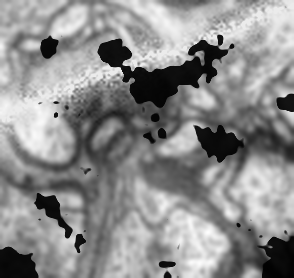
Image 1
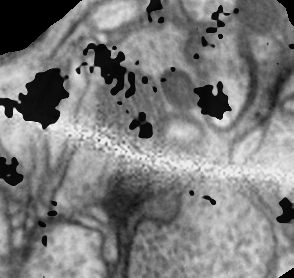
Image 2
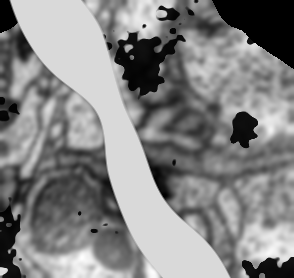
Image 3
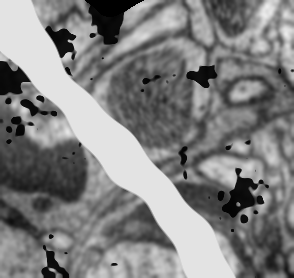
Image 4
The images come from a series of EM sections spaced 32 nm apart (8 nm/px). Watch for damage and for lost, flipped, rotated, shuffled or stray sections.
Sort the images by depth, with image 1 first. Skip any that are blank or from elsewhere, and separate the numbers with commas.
1, 2, 3, 4

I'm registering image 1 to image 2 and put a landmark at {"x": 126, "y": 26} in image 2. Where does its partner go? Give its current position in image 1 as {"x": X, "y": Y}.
{"x": 63, "y": 43}

